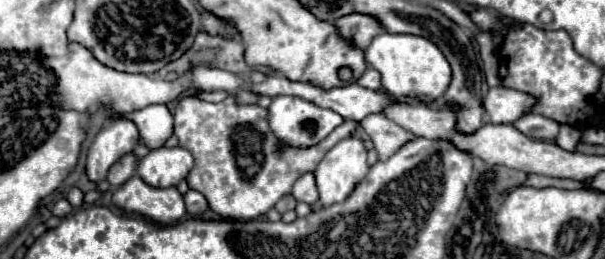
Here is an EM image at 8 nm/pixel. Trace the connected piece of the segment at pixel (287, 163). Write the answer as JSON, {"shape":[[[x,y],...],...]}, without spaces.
{"shape":[[[235,94],[213,104],[195,96],[181,98],[175,108],[175,136],[179,146],[189,150],[195,166],[186,181],[191,190],[201,192],[209,208],[225,220],[255,220],[267,214],[269,208],[285,194],[291,194],[295,180],[317,168],[317,162],[343,138],[349,138],[359,128],[359,122],[345,120],[325,140],[307,148],[285,146],[269,128],[269,112],[257,104],[237,104]]]}

